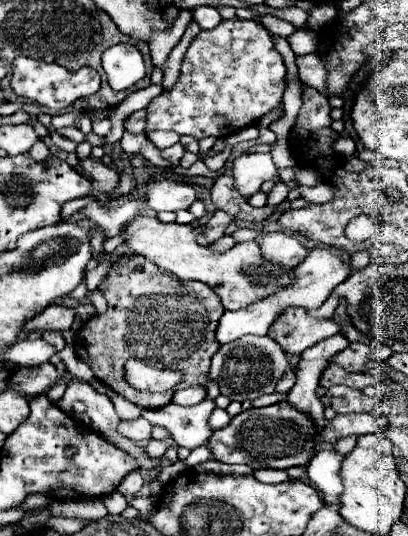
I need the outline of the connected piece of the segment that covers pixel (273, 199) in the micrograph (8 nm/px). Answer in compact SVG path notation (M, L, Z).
M277 182L277 184L273 186L273 190L267 194L267 206L277 206L279 202L283 202L283 200L287 198L287 194L289 194L287 184Z

